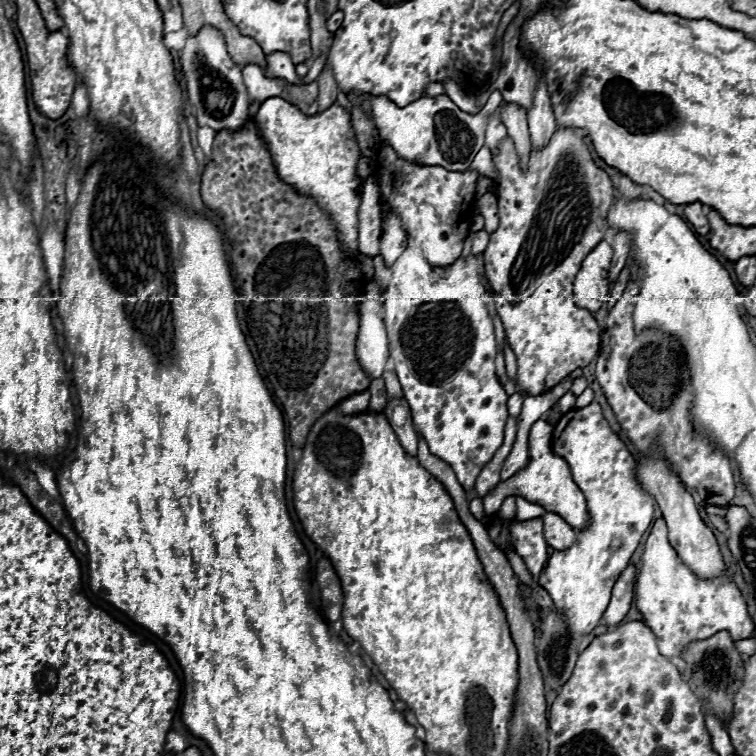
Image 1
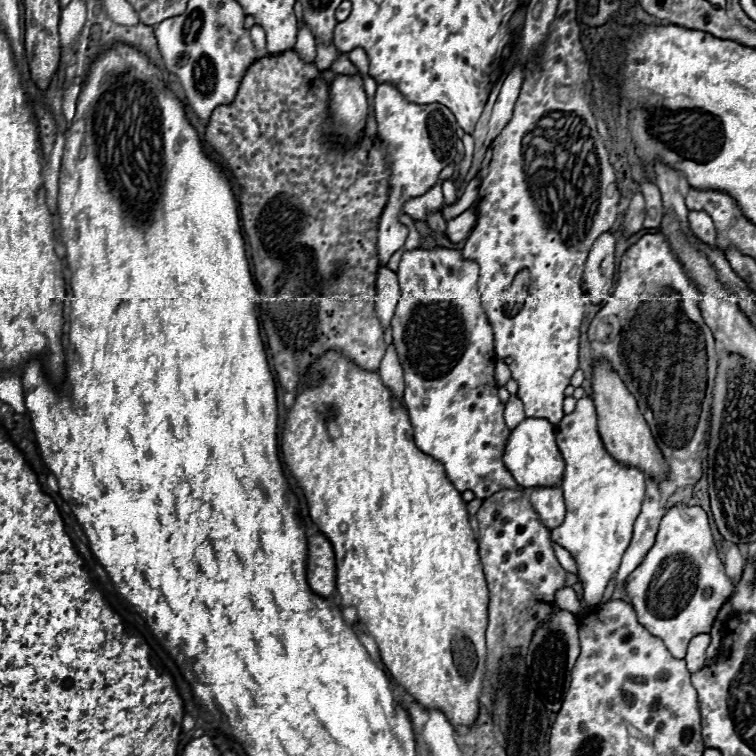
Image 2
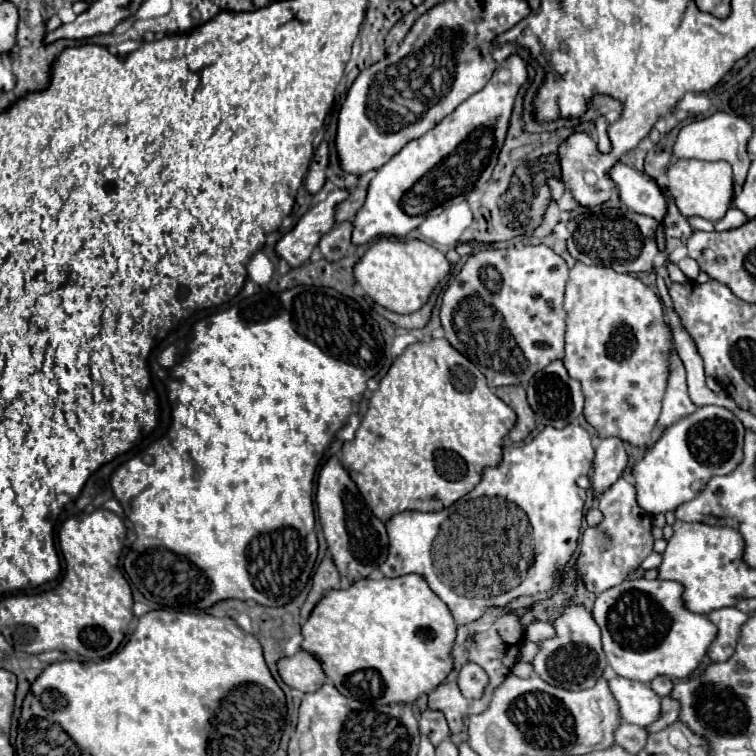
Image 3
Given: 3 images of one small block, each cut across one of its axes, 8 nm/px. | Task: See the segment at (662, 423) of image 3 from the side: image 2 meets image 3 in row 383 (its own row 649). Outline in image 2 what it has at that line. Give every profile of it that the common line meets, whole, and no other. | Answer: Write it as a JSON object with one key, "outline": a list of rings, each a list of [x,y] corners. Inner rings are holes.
{"outline":[[[676,504],[668,510],[668,514],[660,522],[654,546],[648,550],[642,564],[626,578],[626,594],[630,598],[632,608],[636,610],[638,622],[646,626],[654,636],[658,636],[674,658],[686,656],[686,646],[694,636],[710,632],[718,610],[732,596],[734,590],[736,586],[726,576],[724,564],[718,558],[718,550],[714,546],[706,512],[700,506],[686,506],[686,504]]]}

